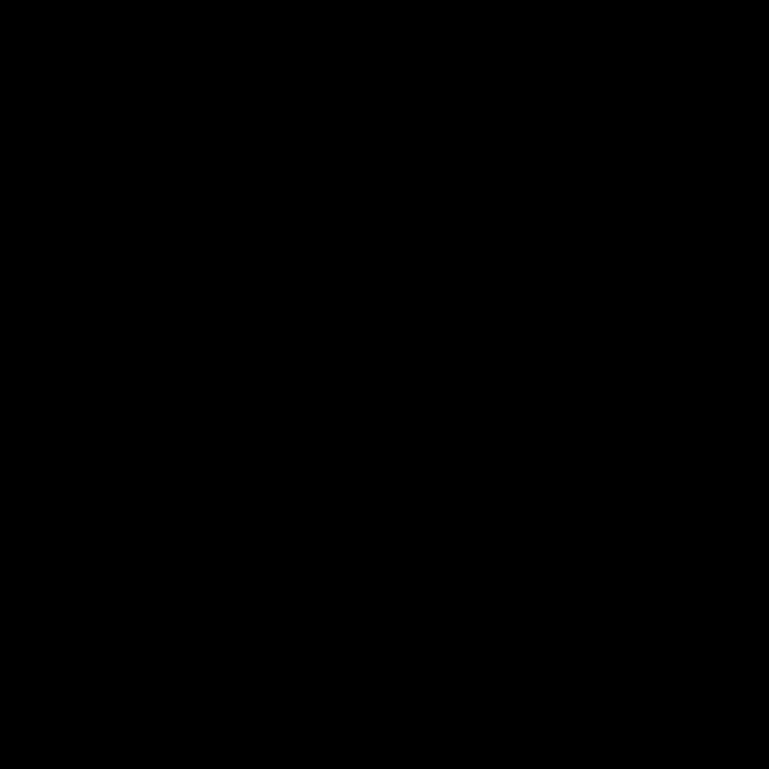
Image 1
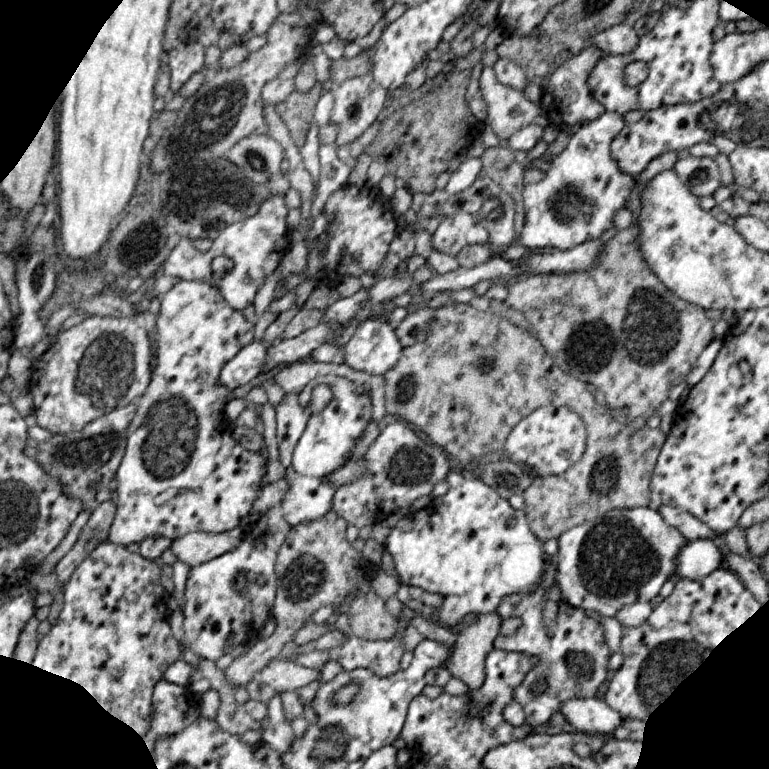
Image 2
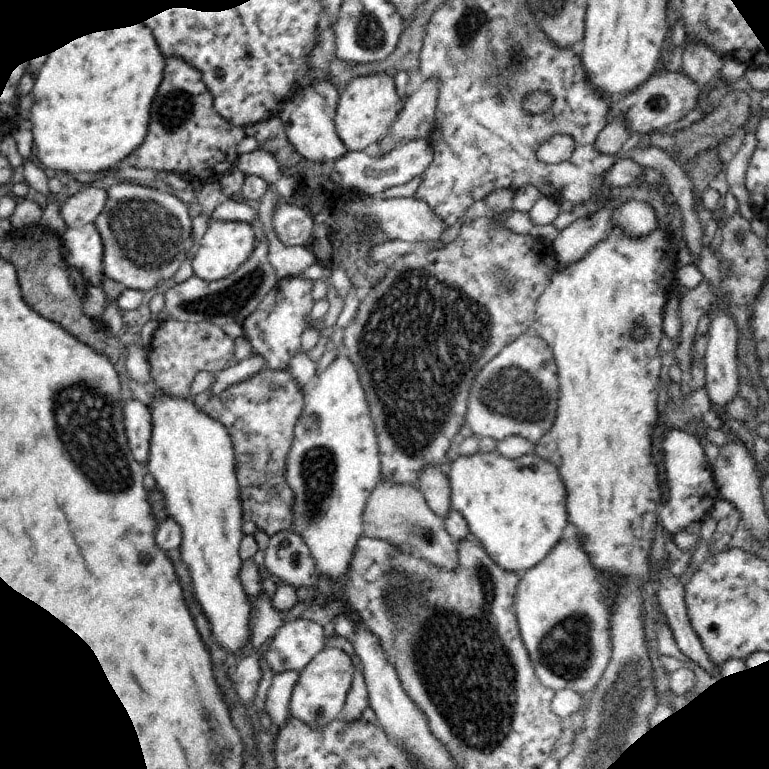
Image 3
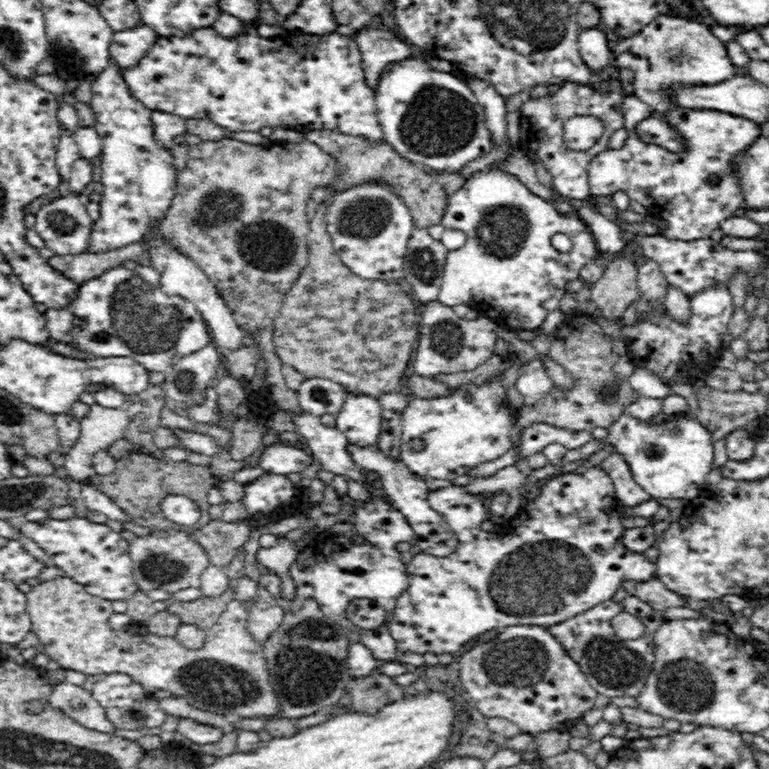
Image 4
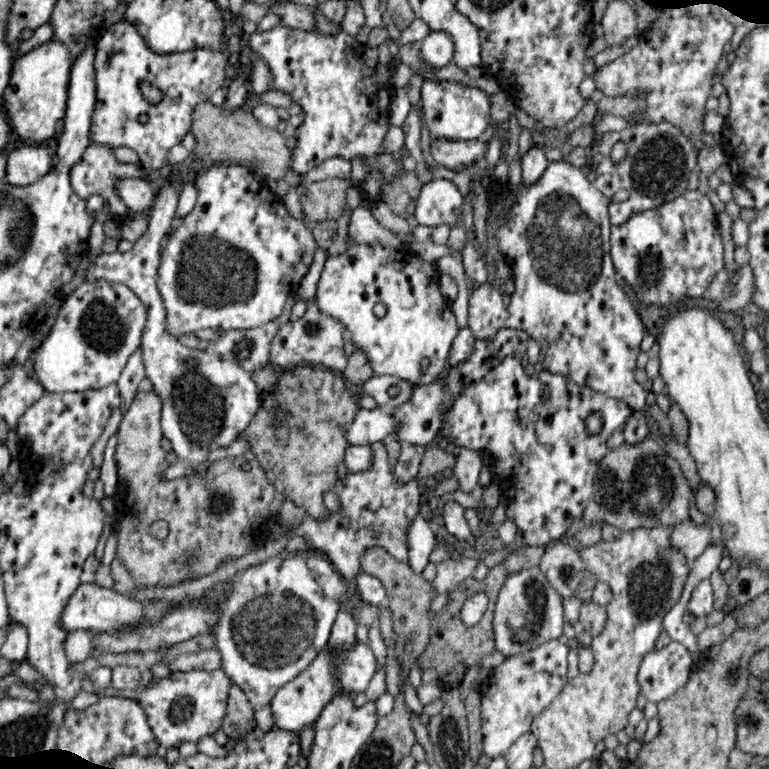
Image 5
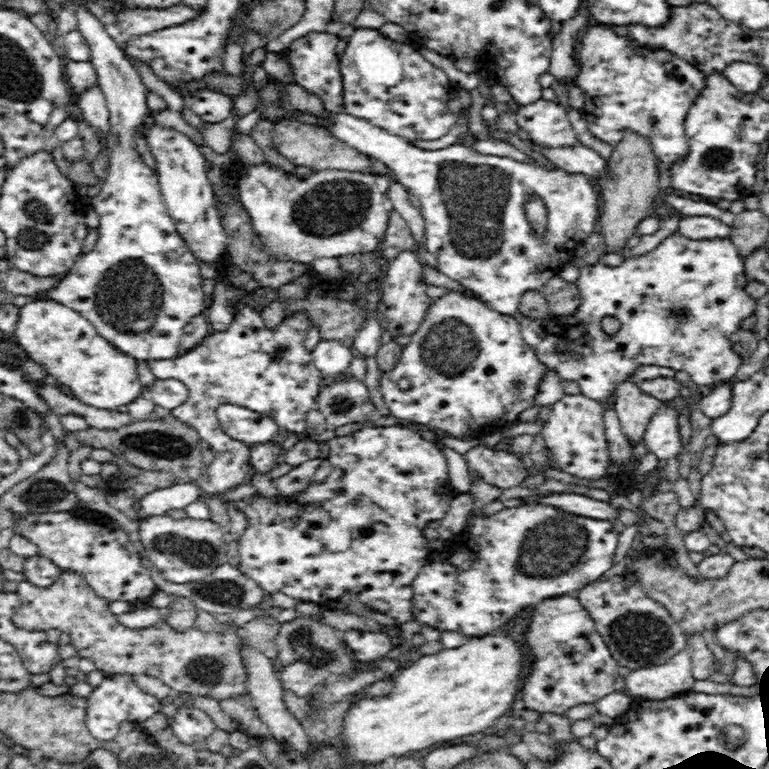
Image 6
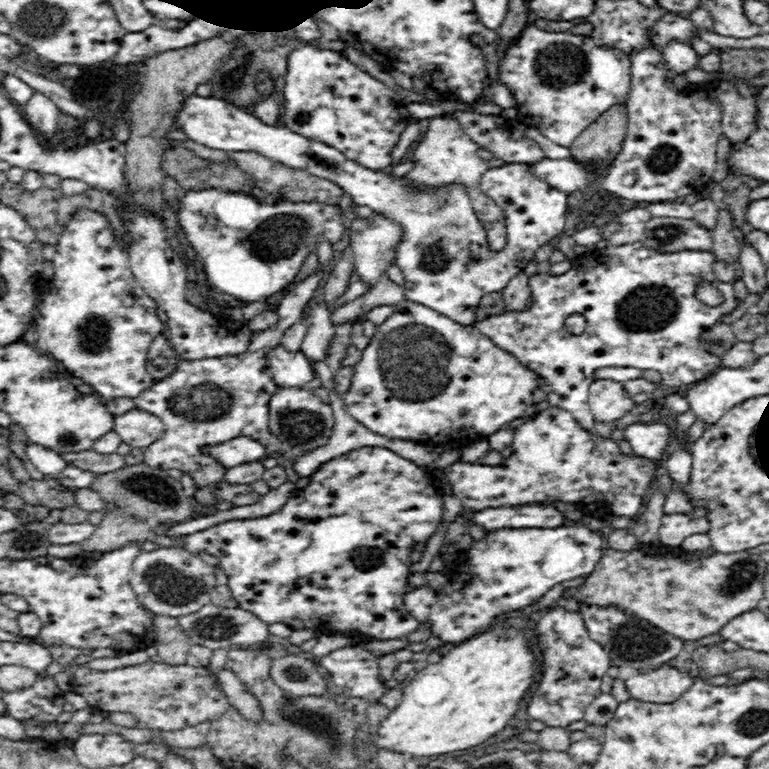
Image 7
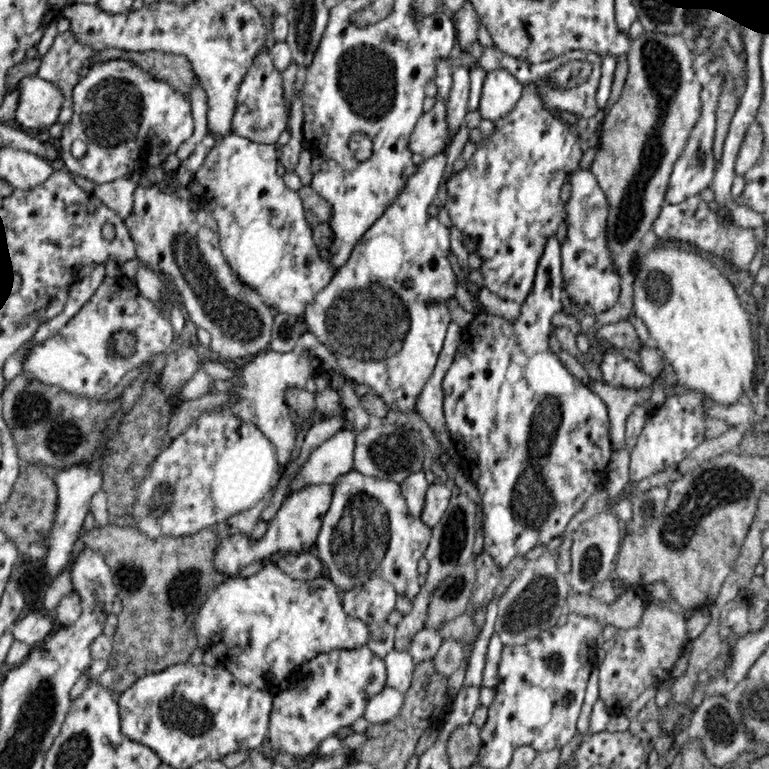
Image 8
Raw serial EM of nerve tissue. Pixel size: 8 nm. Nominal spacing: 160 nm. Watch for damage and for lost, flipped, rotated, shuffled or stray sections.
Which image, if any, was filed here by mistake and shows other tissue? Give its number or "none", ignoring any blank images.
3

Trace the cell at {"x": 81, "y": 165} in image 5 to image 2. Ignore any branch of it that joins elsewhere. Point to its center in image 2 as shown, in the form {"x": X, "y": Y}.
{"x": 571, "y": 658}

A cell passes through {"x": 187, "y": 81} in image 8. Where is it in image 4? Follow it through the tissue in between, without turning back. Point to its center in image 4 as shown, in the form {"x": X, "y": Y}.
{"x": 614, "y": 293}

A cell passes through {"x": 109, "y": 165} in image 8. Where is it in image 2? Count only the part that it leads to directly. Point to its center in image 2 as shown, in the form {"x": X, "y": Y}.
{"x": 452, "y": 734}

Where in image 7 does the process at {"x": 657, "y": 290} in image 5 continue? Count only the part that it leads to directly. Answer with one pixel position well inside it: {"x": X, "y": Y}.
{"x": 573, "y": 663}

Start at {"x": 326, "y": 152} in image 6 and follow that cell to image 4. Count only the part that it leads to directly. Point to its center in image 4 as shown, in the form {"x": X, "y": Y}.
{"x": 240, "y": 212}

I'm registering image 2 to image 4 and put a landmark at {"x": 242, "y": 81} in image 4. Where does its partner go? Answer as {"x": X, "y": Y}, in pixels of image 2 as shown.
{"x": 743, "y": 401}

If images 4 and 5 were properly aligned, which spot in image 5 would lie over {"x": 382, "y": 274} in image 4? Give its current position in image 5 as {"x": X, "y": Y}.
{"x": 251, "y": 390}

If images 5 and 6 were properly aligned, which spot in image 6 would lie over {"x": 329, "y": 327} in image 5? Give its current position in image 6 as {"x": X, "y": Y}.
{"x": 436, "y": 323}

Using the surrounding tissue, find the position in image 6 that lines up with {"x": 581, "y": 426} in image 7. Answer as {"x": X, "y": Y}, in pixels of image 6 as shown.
{"x": 611, "y": 422}

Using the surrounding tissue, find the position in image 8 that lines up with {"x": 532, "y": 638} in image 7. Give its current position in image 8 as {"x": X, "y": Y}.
{"x": 664, "y": 268}

